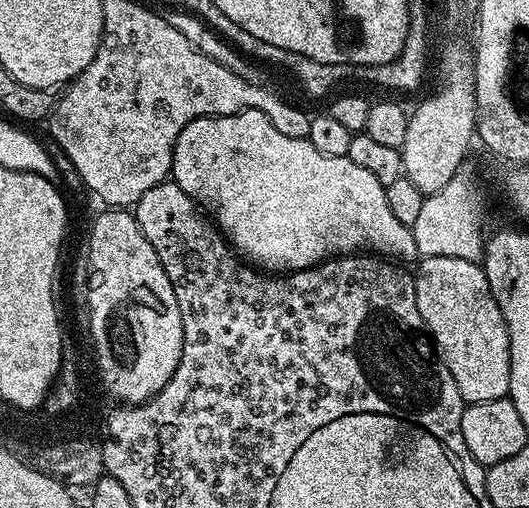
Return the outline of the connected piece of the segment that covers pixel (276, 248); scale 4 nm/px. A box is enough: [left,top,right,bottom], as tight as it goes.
[171,108,418,274]

